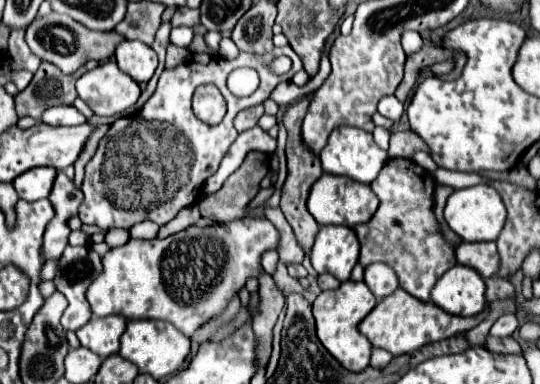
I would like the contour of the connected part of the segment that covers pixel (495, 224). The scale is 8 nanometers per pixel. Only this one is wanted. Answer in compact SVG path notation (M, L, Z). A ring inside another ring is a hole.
M474 185L474 187L458 189L448 197L444 207L444 219L448 227L462 237L462 241L496 241L506 221L506 209L502 197L496 193L494 187Z

